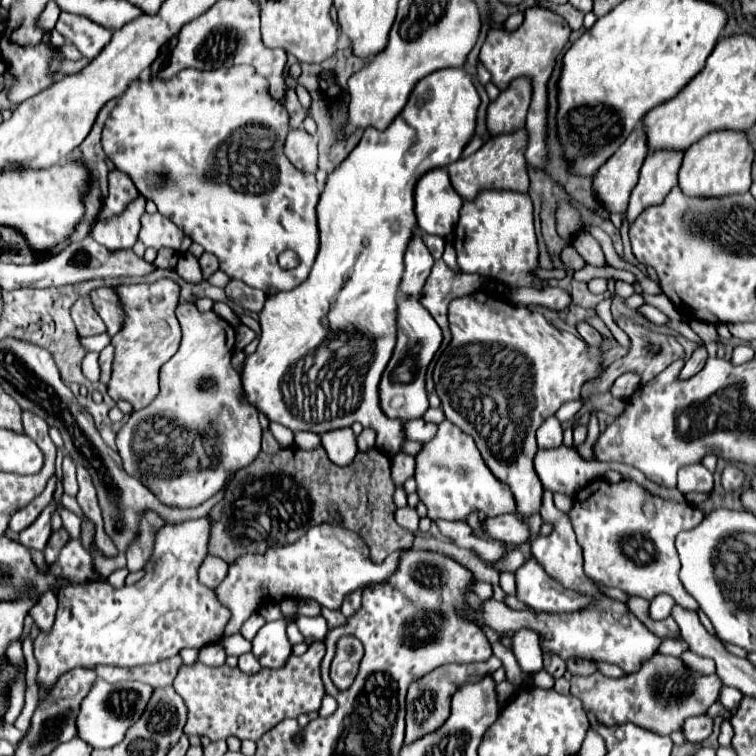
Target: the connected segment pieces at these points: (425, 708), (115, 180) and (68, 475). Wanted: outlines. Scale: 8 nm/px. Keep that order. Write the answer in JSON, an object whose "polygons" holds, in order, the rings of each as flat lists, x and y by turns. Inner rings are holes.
{"polygons":[[[493,655,491,659,483,661,483,663,469,663,469,665,441,665,435,671,431,671,429,675,421,677,419,681,415,681,409,691,407,691,407,731,405,731,405,743,411,743,435,729,439,729,445,719,449,717,449,701,453,697,453,693,465,685,465,683,473,683,479,681,481,677,491,675,493,671,497,671,501,667,501,661]],[[117,169,109,171,109,195,103,199,101,215,97,215,97,219,105,221,121,215,121,211,125,211,125,207,133,203,137,197,139,197,139,191,133,187,133,183,127,179,125,173]],[[69,455,63,457,63,489,75,497,77,495,77,479,75,479,75,463]]]}

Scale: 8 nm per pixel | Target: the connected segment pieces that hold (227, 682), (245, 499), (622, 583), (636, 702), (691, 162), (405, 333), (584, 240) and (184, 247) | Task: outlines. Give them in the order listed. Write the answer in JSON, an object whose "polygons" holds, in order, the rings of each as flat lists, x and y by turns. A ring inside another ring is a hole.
{"polygons":[[[315,641,301,657,291,655,281,669,261,669,257,675,247,675,229,665,183,665,177,673,177,679,173,681,173,687,185,699,189,709,185,733,209,737,211,741,227,739,229,735,239,737,241,741,257,741,283,719,297,719,299,715,319,711,321,699,325,695,319,675,319,663,323,655,325,645]],[[287,447,275,455,269,453,259,453,257,459,239,469,233,483,229,485,223,501,219,501,209,517,211,517,211,541,209,541,209,553,221,557,227,563,233,563,237,557,247,555,247,553,265,553,269,547,285,545,297,541,311,525,317,523,337,523,345,529,351,529,363,537,363,541,371,549,371,559,375,563,385,561,387,555,399,549,409,549,413,545,413,531,399,527,395,523,395,503,393,503,393,491,395,485,391,481,391,461,389,457,379,451,379,449,369,449,369,451,359,451,353,463,339,467,335,465,323,447,303,451,297,447]],[[595,479,575,495,573,509,567,515,577,533,577,543,583,549,587,577,643,599,667,593,677,605,695,613,699,611,697,601,679,581,681,565,675,551,677,533,701,523,703,513,697,507,655,497,635,481,623,479,613,485,605,479]],[[653,653,651,659,641,663,641,669,633,675,609,679,599,671,583,677,571,677,571,693,583,701,585,709,591,709,605,725,619,725,631,721,643,729,659,735,681,731,681,723,693,715,707,713,707,709,719,699,721,679,717,675,693,673,685,667,681,657,669,657]],[[713,131,693,143,685,151,685,159,679,171,679,187,691,197,723,197,733,193,745,193,751,187,753,147,747,141,745,131]],[[401,297,399,299,399,337,397,347,391,357,391,365,385,367,381,383,379,383,379,401,383,412,391,419,419,419,429,409,427,393,425,393,425,371,431,363,435,351,441,345,441,329,435,323,435,319,425,311,425,307,419,303,419,297],[399,411,411,411,411,417,397,417],[415,411,415,413,413,413],[415,415,415,417,413,417],[419,415,419,417,417,417]],[[580,231,572,239,572,246,586,263,593,266,606,265,605,255,598,241,586,231]],[[143,213,139,239,145,243,145,247,153,247,157,251,167,247,167,249,185,253,192,244,190,237,186,236,181,229,177,229,175,223,171,223,159,213,155,215]]]}

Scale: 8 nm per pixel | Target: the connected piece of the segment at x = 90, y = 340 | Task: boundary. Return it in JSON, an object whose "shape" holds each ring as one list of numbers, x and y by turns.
{"shape":[[101,333,101,335,95,335,95,337,85,337,85,339,81,339,81,343,89,351,101,351,101,349,105,349,111,343,111,337,107,333]]}

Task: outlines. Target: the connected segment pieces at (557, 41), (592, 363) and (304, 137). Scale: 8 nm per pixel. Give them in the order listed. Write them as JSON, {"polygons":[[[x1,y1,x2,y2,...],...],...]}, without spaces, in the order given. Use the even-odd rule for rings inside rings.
{"polygons":[[[531,7,525,11,525,21,517,31,505,31,491,27,485,45,481,47,481,63,491,73,491,81,500,89,506,89,515,77,527,75,533,79,533,107,527,115,527,131,529,131,529,147,527,147,527,163,535,171,545,171,547,167,547,81,555,69,557,57,563,53,571,37,571,29,567,21,541,7]],[[485,289,453,299,449,305,449,327,453,339,439,355,433,371,435,391,441,399,445,417,475,439,475,445,493,475,503,483,509,483,517,499,517,513,527,517,541,509,543,495,543,485,533,469,533,457,537,453,535,431,547,417,555,415,563,403,581,399,581,387,605,371,603,351,599,347,587,347,581,337,549,325,543,313,525,307,519,309,507,299,501,299,495,291],[487,395,491,397,491,405,483,405,481,401]],[[291,129,285,141,285,155,293,167,315,173,317,171,317,137,305,133,303,129]]]}

